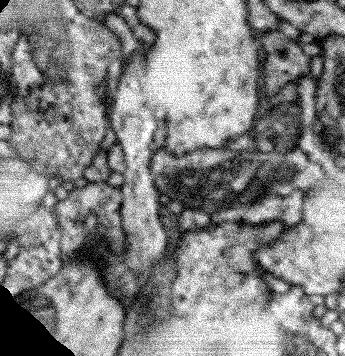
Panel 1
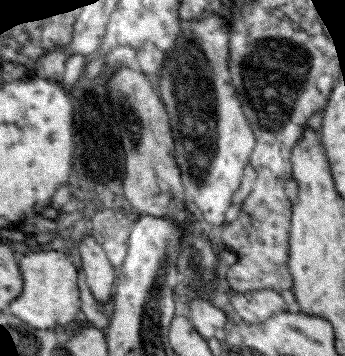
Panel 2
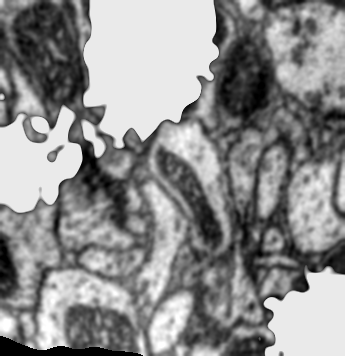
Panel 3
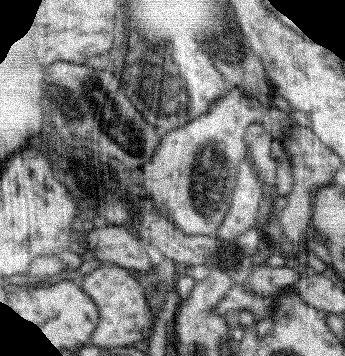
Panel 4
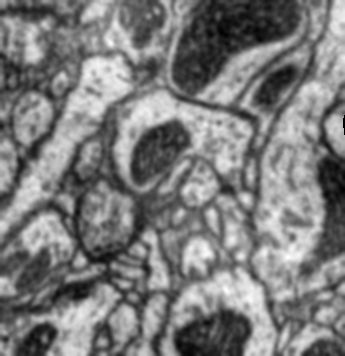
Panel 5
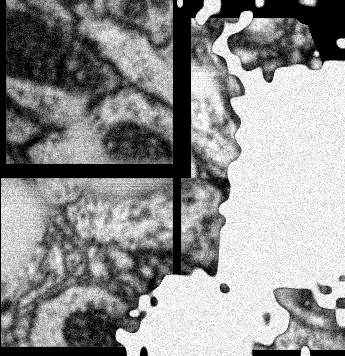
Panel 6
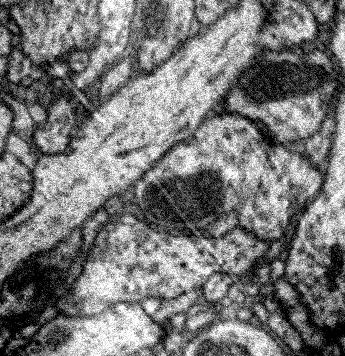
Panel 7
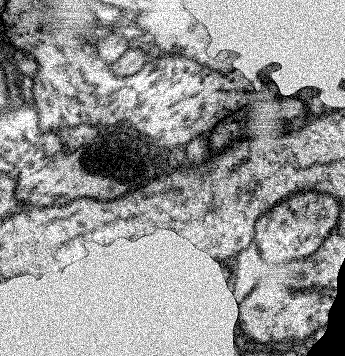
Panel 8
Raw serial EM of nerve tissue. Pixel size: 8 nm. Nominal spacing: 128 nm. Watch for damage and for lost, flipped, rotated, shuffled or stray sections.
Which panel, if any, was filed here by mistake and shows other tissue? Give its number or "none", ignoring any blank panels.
1

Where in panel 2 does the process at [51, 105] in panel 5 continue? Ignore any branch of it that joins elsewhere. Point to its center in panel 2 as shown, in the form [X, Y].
[100, 276]

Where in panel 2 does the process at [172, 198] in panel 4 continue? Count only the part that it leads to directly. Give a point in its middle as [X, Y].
[138, 344]

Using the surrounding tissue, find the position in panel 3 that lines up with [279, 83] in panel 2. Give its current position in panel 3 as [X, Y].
[45, 47]

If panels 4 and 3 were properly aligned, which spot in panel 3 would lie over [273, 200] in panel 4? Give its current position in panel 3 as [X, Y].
[135, 208]

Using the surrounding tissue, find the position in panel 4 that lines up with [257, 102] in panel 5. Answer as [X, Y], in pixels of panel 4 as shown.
[227, 55]

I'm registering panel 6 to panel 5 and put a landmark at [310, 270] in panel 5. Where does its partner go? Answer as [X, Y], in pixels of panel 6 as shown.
[9, 297]

